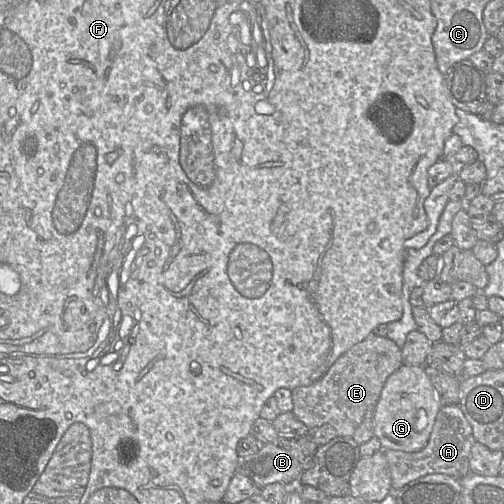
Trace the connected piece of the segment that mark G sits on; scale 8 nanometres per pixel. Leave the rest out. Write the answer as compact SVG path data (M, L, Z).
M403 364L388 377L381 391L374 409L374 436L380 440L384 450L418 452L427 445L441 407L426 367Z

